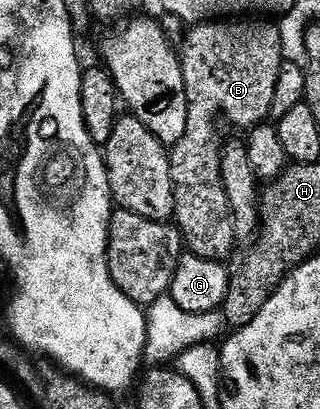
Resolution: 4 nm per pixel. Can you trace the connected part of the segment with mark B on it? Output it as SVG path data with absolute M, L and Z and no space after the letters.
M209 20L206 22L201 22L199 24L193 25L191 27L192 30L189 32L188 35L185 33L183 35L184 38L184 47L179 47L178 53L180 56L180 67L182 68L182 76L184 77L184 87L186 88L186 96L188 97L188 119L186 120L186 133L182 135L182 140L178 140L178 144L174 147L171 147L170 150L170 157L171 157L171 162L172 162L172 182L173 182L173 194L174 194L174 204L173 204L173 212L174 212L174 226L175 229L178 231L179 237L182 239L184 237L184 242L188 247L186 247L187 253L190 254L197 254L198 256L202 256L206 260L214 260L215 262L227 259L227 254L231 252L232 246L234 247L234 235L232 233L232 215L229 211L228 208L228 197L226 196L226 192L224 191L224 185L222 184L222 176L220 175L220 152L222 149L222 138L219 138L218 135L216 135L216 117L221 114L222 117L225 118L226 121L228 122L233 122L234 125L236 126L241 126L242 130L244 132L247 132L252 129L254 126L261 125L271 115L272 113L272 101L274 100L274 88L276 87L277 84L277 78L278 78L278 72L280 71L281 65L282 65L282 51L280 49L280 27L279 25L273 24L272 26L270 23L271 21L268 20L248 20L252 22L240 22L244 20Z

